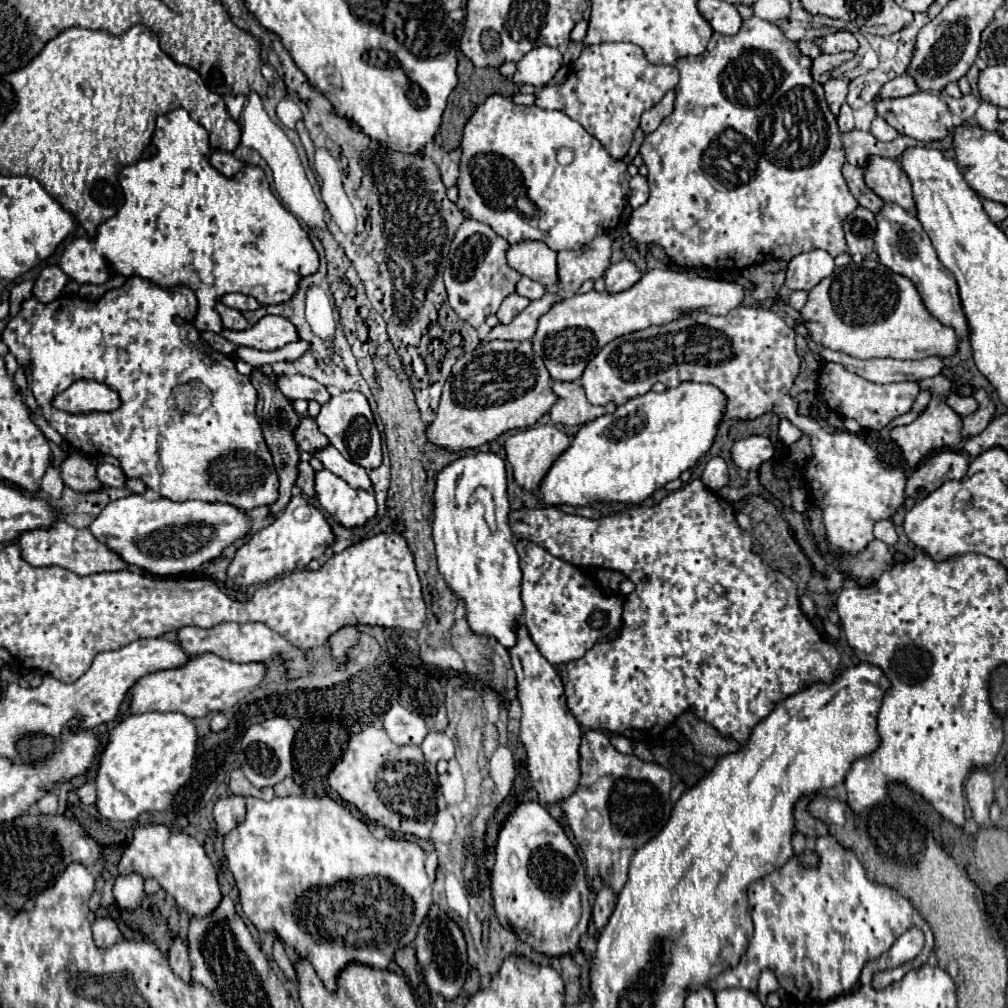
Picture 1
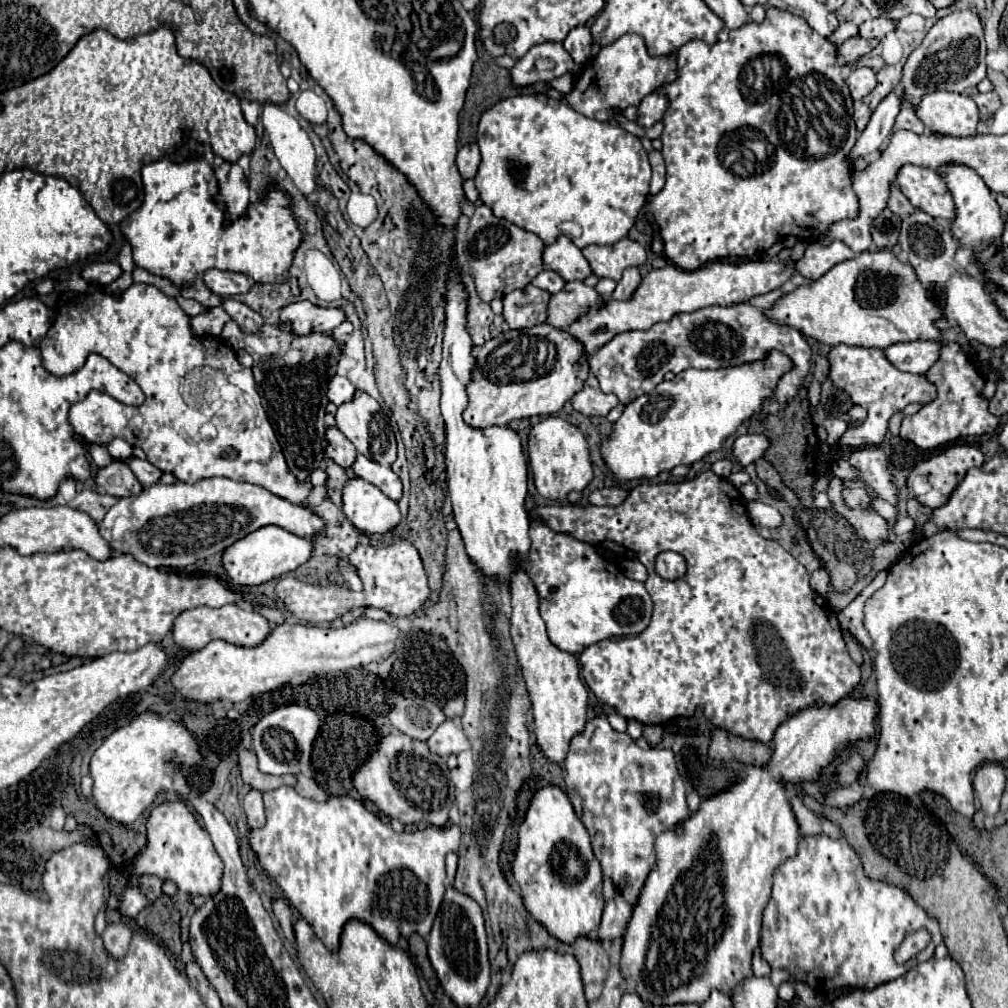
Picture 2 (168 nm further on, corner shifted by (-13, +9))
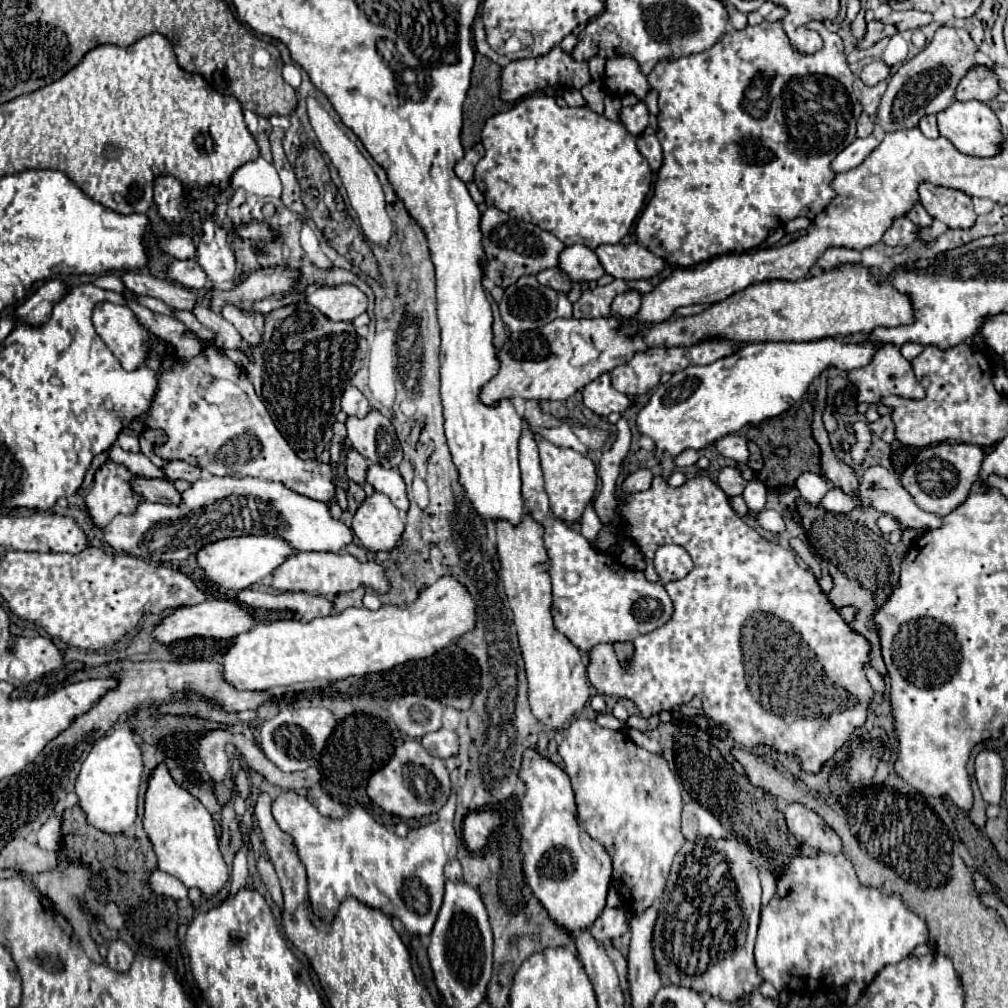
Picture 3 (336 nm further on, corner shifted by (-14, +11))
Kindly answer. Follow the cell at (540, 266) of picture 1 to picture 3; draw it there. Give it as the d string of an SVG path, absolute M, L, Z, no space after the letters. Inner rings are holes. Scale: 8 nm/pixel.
M570 245L564 247L564 251L558 257L558 267L570 275L572 281L590 283L598 281L604 275L604 269L592 249L586 245Z

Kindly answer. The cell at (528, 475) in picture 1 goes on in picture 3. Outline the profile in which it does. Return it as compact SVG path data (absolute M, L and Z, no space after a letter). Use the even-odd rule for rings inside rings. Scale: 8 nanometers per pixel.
M544 437L538 439L538 451L540 451L540 465L544 471L544 487L550 497L550 507L554 515L570 523L578 521L586 503L592 501L596 491L598 473L596 473L594 461L570 447L558 447Z

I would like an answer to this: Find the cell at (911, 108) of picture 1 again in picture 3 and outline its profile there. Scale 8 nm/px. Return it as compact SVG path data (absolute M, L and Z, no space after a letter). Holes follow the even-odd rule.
M954 101L950 107L946 107L944 111L938 113L938 129L940 129L940 135L950 139L954 143L954 147L962 153L990 157L990 155L996 155L1000 151L998 149L998 145L1002 143L1000 121L986 103Z

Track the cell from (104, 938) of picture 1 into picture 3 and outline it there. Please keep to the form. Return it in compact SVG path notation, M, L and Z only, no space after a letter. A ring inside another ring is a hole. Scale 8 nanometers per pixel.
M114 939L108 943L108 955L106 955L106 963L114 969L114 971L128 971L130 963L132 963L132 949L120 941L120 939Z

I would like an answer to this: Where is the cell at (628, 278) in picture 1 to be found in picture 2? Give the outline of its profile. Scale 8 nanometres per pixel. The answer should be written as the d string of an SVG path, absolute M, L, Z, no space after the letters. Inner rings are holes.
M629 267L625 269L621 281L617 283L615 291L613 291L613 299L619 299L619 301L625 301L625 299L631 299L631 295L635 293L635 289L639 287L641 283L641 275L639 275L639 269L637 267Z

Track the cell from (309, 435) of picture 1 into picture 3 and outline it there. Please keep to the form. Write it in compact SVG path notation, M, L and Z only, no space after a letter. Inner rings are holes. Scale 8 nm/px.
M354 449L346 451L344 469L346 469L348 479L352 479L356 483L362 483L366 479L366 467L368 467L368 461L362 459L362 455L358 455L358 451L354 451Z

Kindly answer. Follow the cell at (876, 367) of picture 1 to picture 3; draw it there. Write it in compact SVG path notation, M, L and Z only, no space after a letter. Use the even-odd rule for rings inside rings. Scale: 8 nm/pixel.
M904 343L904 345L900 347L902 357L904 357L904 359L908 359L908 361L912 361L914 357L918 357L922 351L924 351L924 347L922 347L920 343Z

